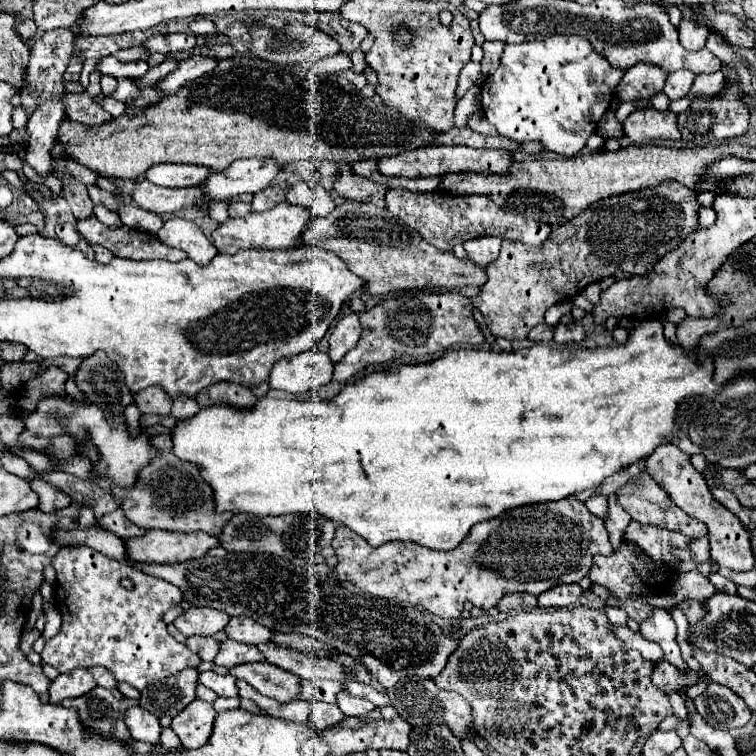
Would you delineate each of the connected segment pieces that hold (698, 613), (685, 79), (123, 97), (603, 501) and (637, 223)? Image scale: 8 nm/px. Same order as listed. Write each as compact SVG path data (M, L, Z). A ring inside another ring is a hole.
M687 598L687 600L683 600L683 602L679 602L679 604L671 606L671 608L665 608L665 610L667 610L669 614L673 614L675 608L683 610L683 614L687 616L687 620L689 620L691 626L699 624L699 620L703 620L703 616L707 614L707 608L703 608L703 604L701 604L699 600L693 600L693 598Z
M687 70L669 72L663 92L665 92L671 100L679 100L679 98L687 96L687 92L689 92L689 88L691 88L691 84L693 84L693 78L695 78L695 74L693 74L693 72L687 72Z
M118 78L117 81L117 90L115 90L113 94L109 94L111 98L115 98L117 102L127 104L127 102L131 102L131 100L135 100L135 98L139 96L141 88L137 86L137 82L135 82L135 80L131 80L131 78Z
M596 494L585 502L585 506L589 508L589 511L601 519L607 518L607 497L601 494ZM601 508L601 510L599 510Z
M665 180L653 190L609 196L591 204L579 216L553 226L551 236L537 248L503 240L499 258L485 268L489 280L481 294L473 298L473 306L481 310L493 336L511 342L525 340L531 328L545 322L547 308L575 298L591 282L613 276L615 270L629 274L651 270L687 234L699 230L699 206L695 190ZM543 264L549 264L555 272L537 272L537 266Z

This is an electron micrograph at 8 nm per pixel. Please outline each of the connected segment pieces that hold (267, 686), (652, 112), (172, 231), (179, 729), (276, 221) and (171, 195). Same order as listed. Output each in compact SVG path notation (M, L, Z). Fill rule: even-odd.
M267 662L239 664L239 666L231 668L231 674L235 678L243 678L259 694L275 698L281 704L299 700L301 680L295 674L291 674L291 672L287 672L279 666L273 666L273 664L267 664Z
M655 108L635 110L623 122L623 132L633 144L643 144L651 138L679 140L677 116L671 110L659 112Z
M181 218L167 220L163 228L157 232L157 238L171 248L179 248L187 252L187 256L201 266L209 264L211 258L217 254L217 250L207 240L207 236L201 232L201 228Z
M193 700L183 712L179 712L173 722L171 730L179 736L181 744L185 748L201 748L207 744L211 732L213 732L213 722L215 722L217 712L213 710L211 702L203 700Z
M279 202L275 208L267 212L251 212L243 218L229 218L223 222L215 232L213 232L213 244L219 252L225 254L235 254L237 250L249 250L249 248L259 248L259 250L287 250L295 248L299 244L301 232L311 224L311 214L307 208L299 208L287 202Z
M139 178L133 190L133 198L139 208L163 214L163 212L181 212L197 206L203 200L203 188L163 188L151 184L147 178Z

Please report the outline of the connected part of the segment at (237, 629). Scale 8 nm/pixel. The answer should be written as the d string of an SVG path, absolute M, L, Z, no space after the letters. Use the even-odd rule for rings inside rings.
M239 616L239 618L231 618L227 628L223 628L227 632L227 636L235 642L243 642L243 644L251 644L251 646L257 646L261 642L267 642L271 638L271 630L257 624L255 620L251 618L245 618L245 616Z

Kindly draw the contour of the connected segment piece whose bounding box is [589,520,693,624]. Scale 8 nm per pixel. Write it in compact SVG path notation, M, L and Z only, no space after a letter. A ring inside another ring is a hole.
M631 520L629 526L623 530L623 540L619 550L613 556L593 560L589 578L611 592L609 598L605 600L607 606L623 608L629 620L641 624L643 620L651 618L655 610L655 606L651 606L647 600L669 592L667 584L677 576L679 556L675 554L675 550L685 550L691 546L691 542L693 538L683 536L679 532L671 532L665 528L655 528L655 526L647 526ZM653 586L659 586L659 588L653 588Z

